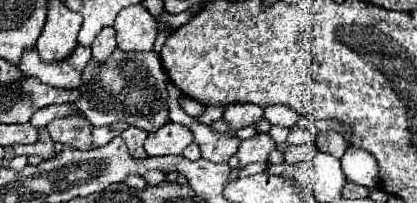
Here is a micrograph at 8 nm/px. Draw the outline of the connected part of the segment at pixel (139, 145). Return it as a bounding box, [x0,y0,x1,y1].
[121,126,147,158]

